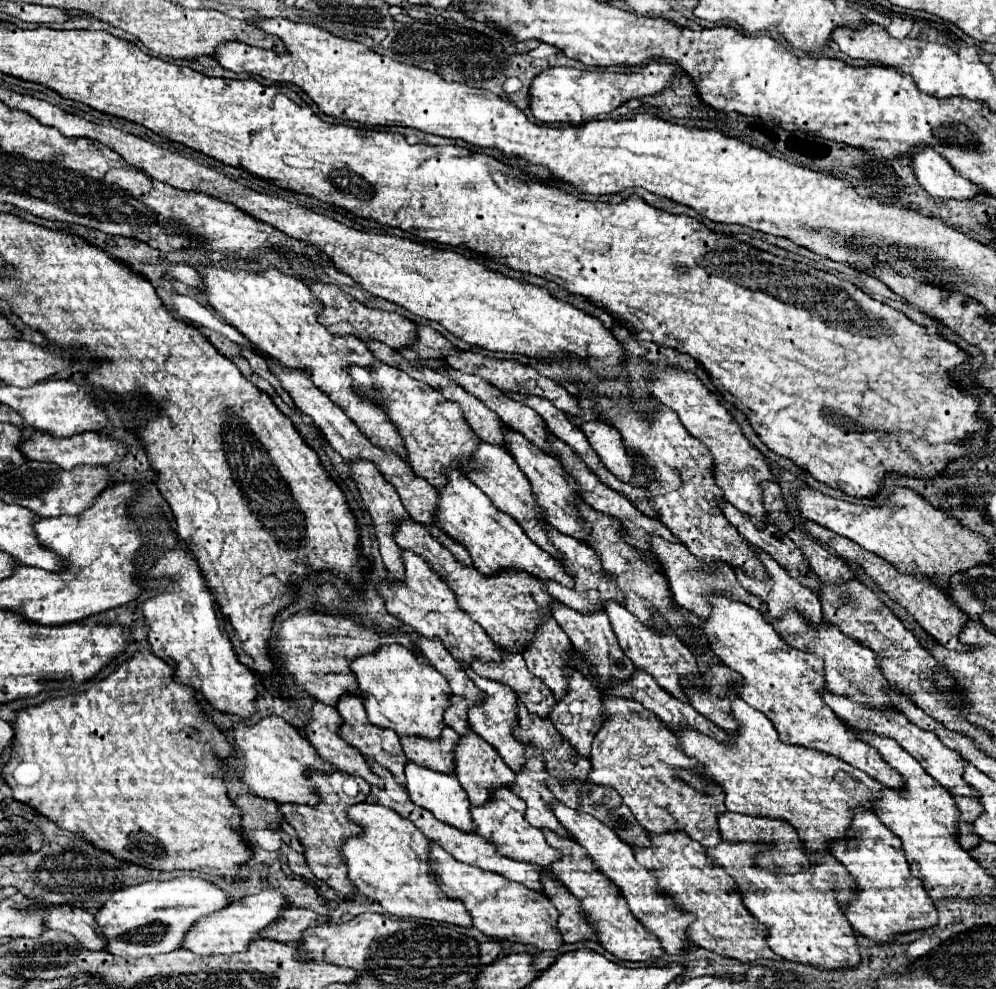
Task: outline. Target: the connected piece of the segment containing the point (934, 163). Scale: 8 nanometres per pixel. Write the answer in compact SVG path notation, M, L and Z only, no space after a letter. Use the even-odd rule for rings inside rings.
M918 145L914 147L912 171L918 183L932 195L942 199L972 199L980 193L980 185L964 179L942 155L932 147Z

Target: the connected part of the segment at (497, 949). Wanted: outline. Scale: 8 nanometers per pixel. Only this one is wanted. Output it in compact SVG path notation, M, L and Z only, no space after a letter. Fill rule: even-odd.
M490 939L486 943L480 945L480 963L488 965L492 961L496 961L496 957L502 953L502 941L496 941L496 939Z

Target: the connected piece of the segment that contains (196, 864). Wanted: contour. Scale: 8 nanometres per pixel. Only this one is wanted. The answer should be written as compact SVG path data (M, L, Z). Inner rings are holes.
M142 647L120 663L106 679L96 681L90 691L68 695L68 697L54 697L46 699L40 705L24 707L16 713L16 719L12 723L14 727L14 739L12 739L12 753L8 763L4 765L4 781L10 785L14 799L20 803L26 803L34 807L40 815L52 819L58 827L76 833L78 837L84 837L88 841L94 841L94 845L100 845L100 849L110 849L110 853L116 853L116 857L124 861L132 861L144 867L160 869L160 871L174 871L174 869L186 869L186 871L202 871L206 875L216 875L216 877L226 877L232 879L236 877L238 865L246 863L250 859L248 845L242 841L242 835L238 833L240 829L240 811L230 803L228 791L222 783L220 771L222 771L222 759L232 753L230 743L226 741L224 733L200 711L200 703L194 699L196 691L184 683L174 683L174 667L152 655L148 647Z

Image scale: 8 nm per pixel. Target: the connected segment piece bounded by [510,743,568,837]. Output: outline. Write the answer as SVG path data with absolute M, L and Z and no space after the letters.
M524 743L524 757L526 761L522 769L516 771L516 781L510 785L510 789L526 803L526 821L538 829L548 827L554 833L568 837L568 833L560 829L560 823L556 821L556 817L552 817L552 809L548 809L548 801L554 801L554 797L548 791L544 781L548 773L540 751L534 749L530 743Z

